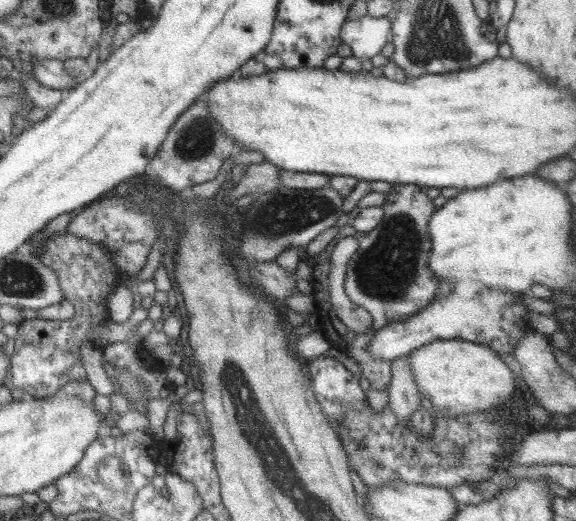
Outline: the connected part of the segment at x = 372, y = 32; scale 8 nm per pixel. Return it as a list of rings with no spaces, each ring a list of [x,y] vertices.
[[[362,16],[356,20],[345,20],[340,28],[340,40],[352,51],[352,56],[361,61],[368,61],[386,44],[391,22],[388,16],[372,18]]]

